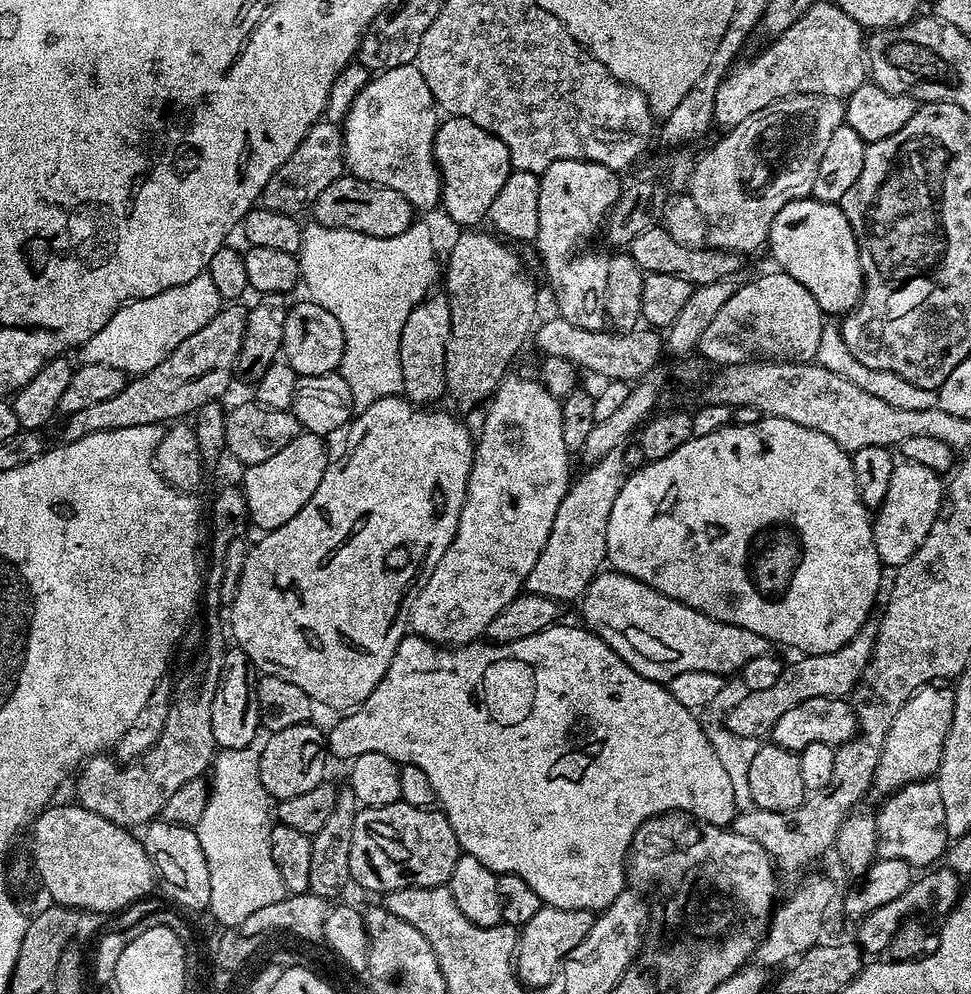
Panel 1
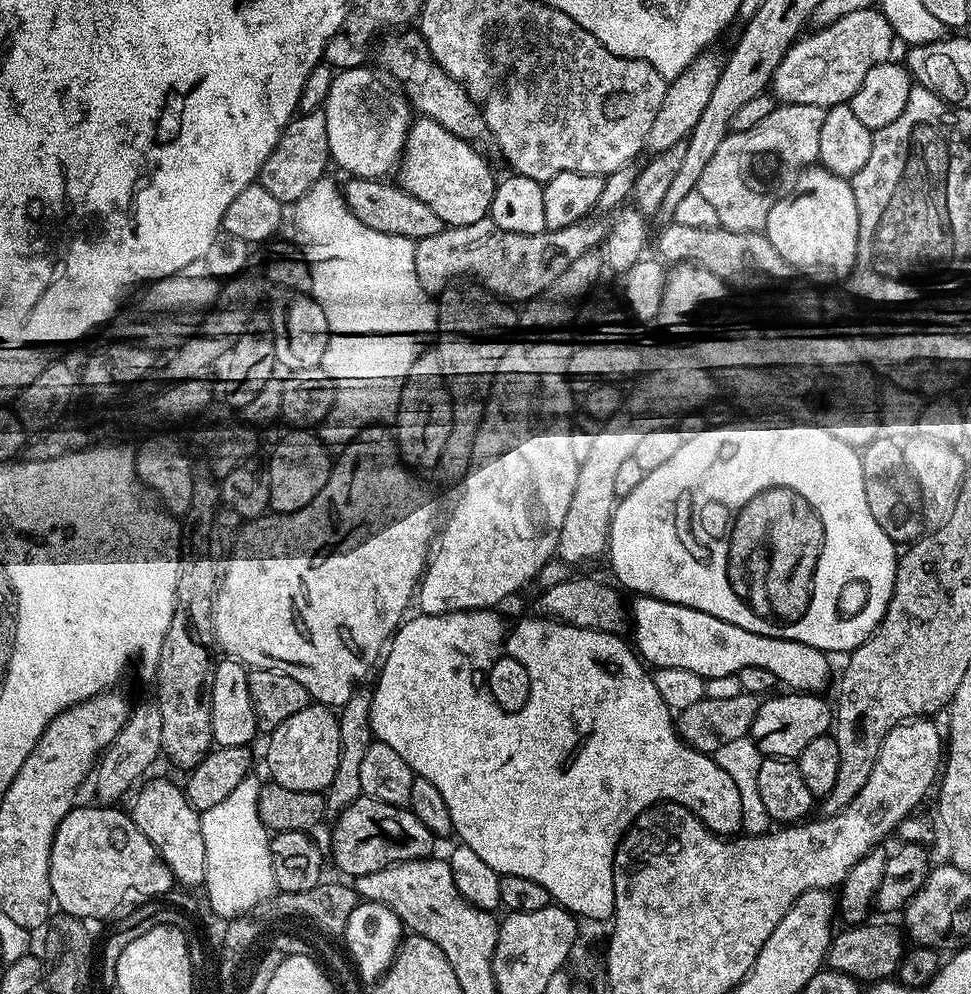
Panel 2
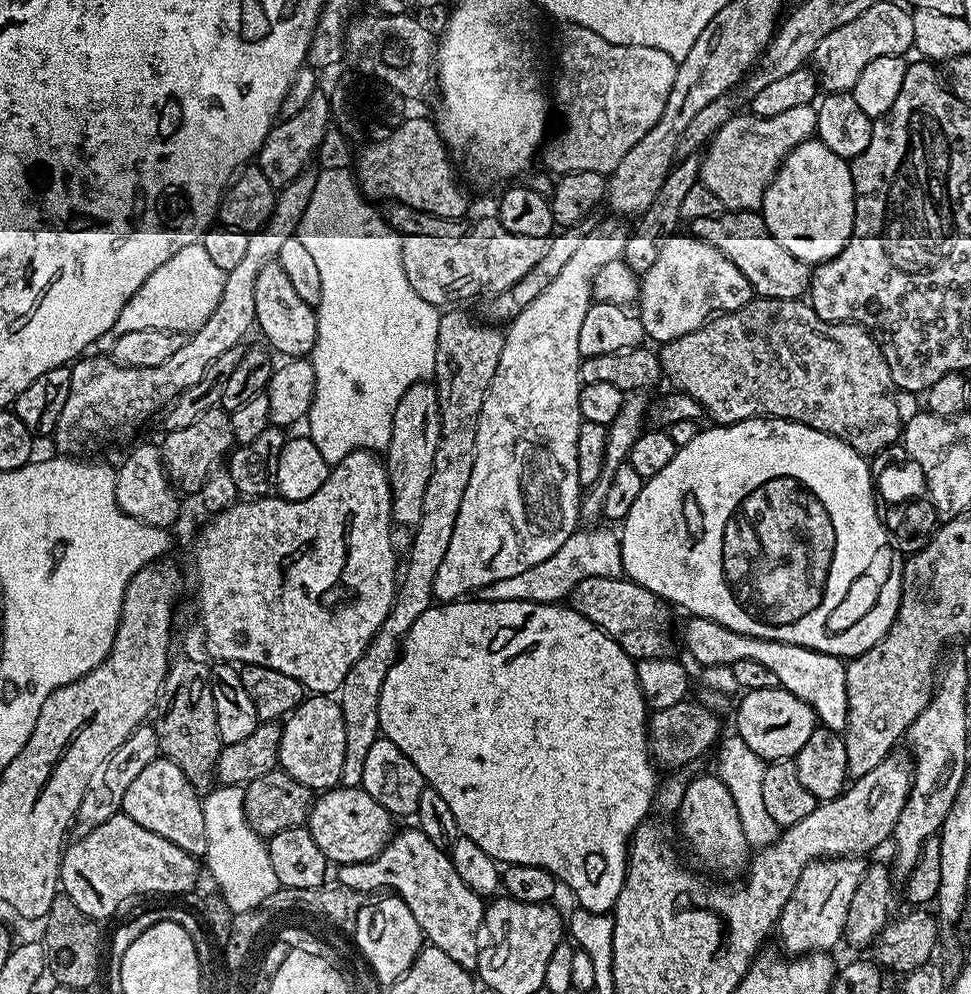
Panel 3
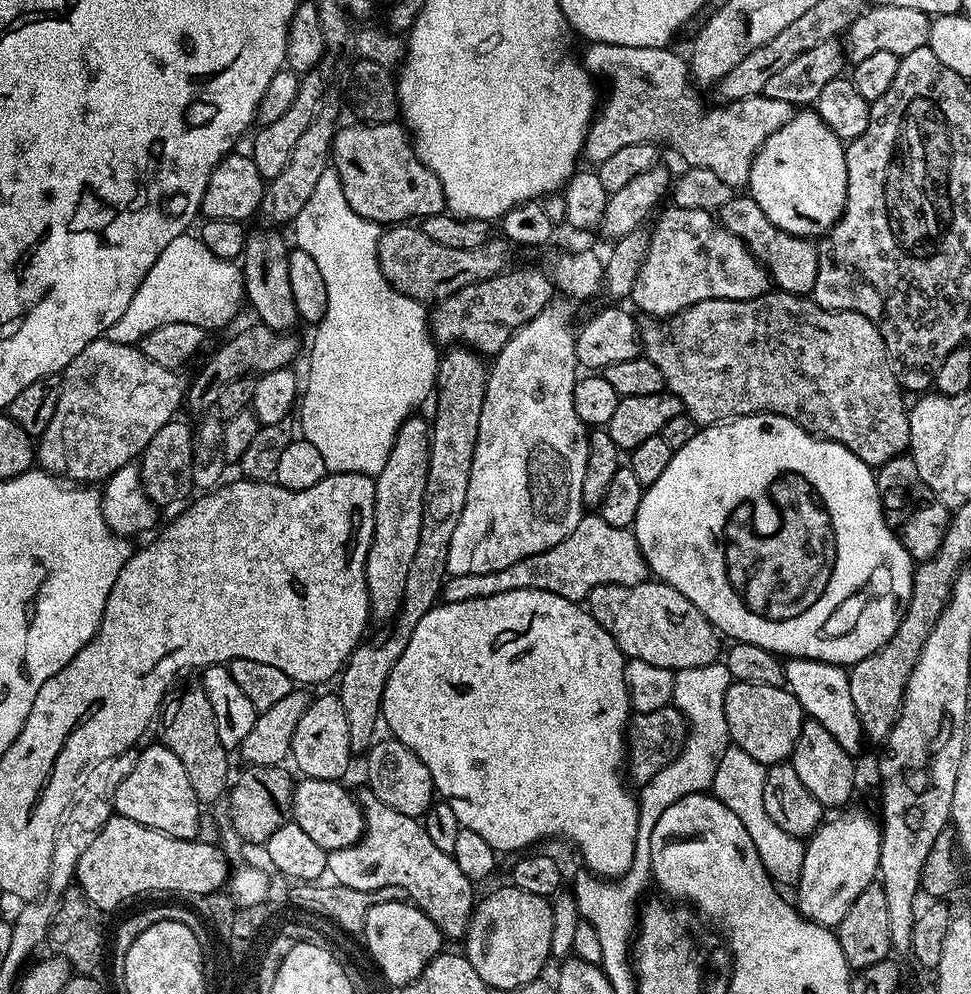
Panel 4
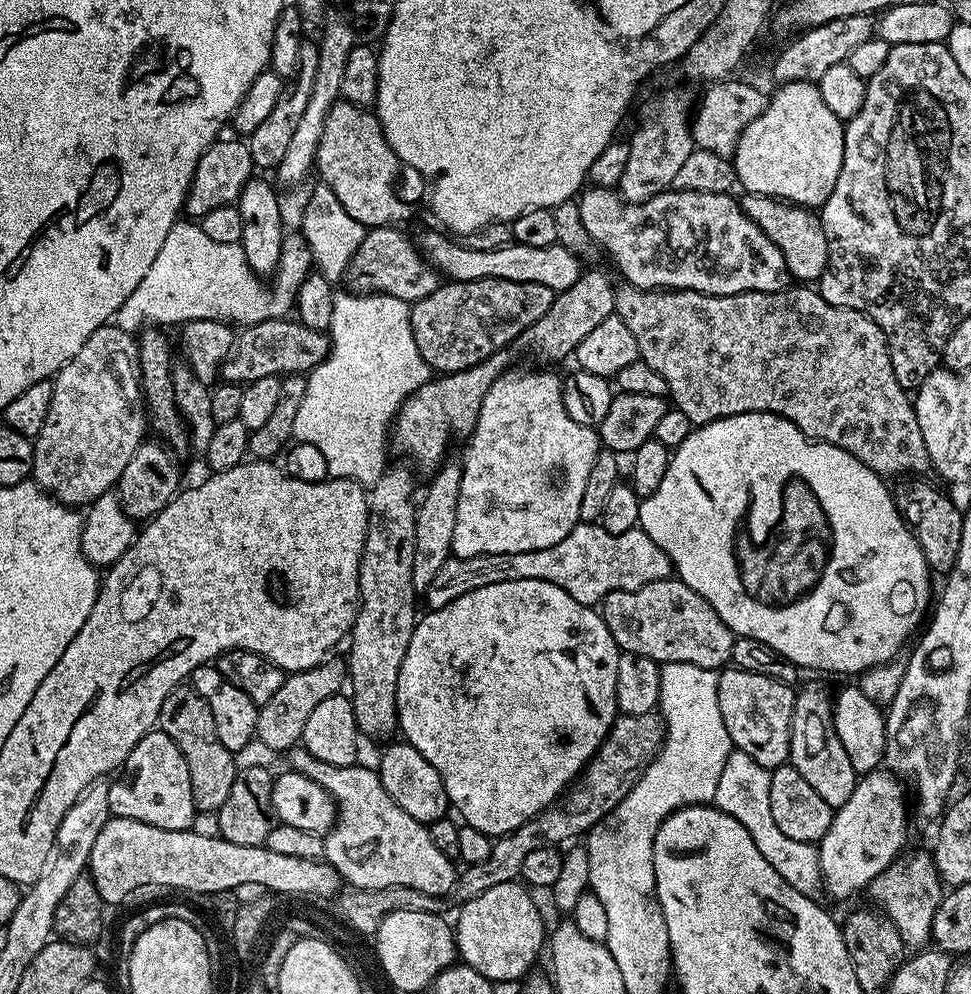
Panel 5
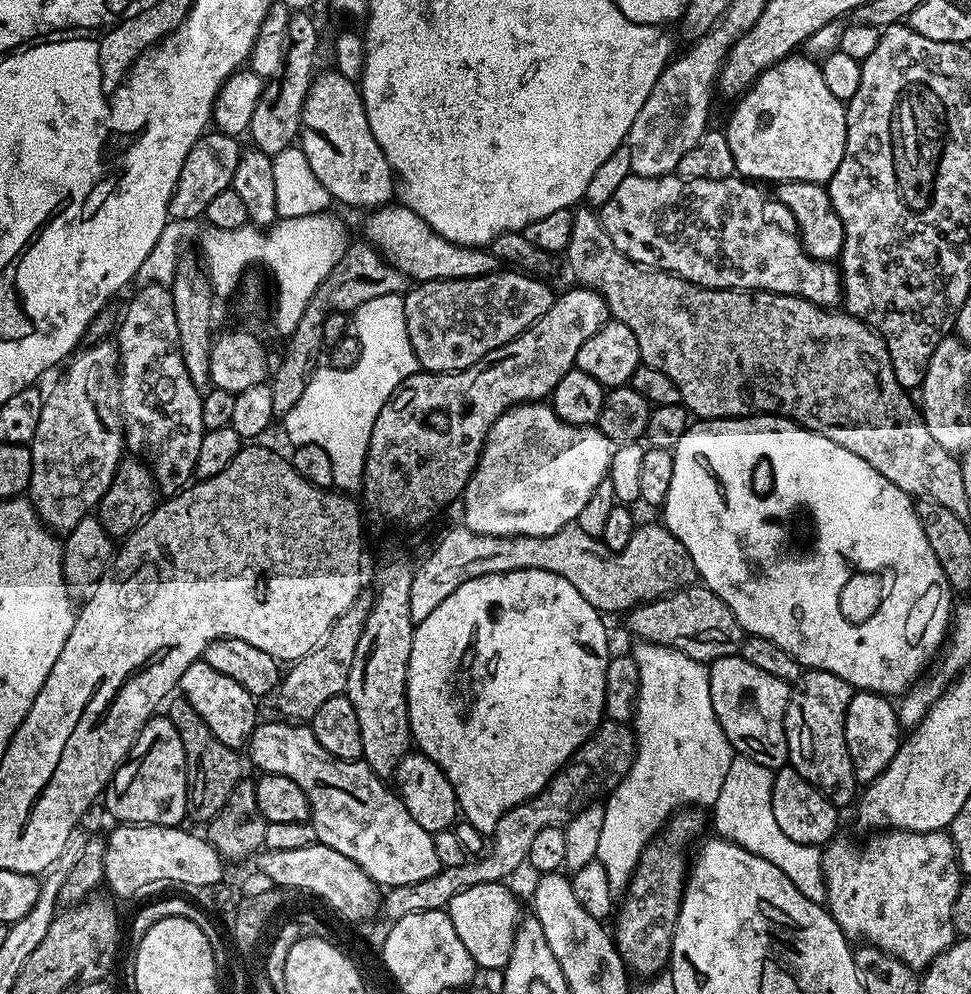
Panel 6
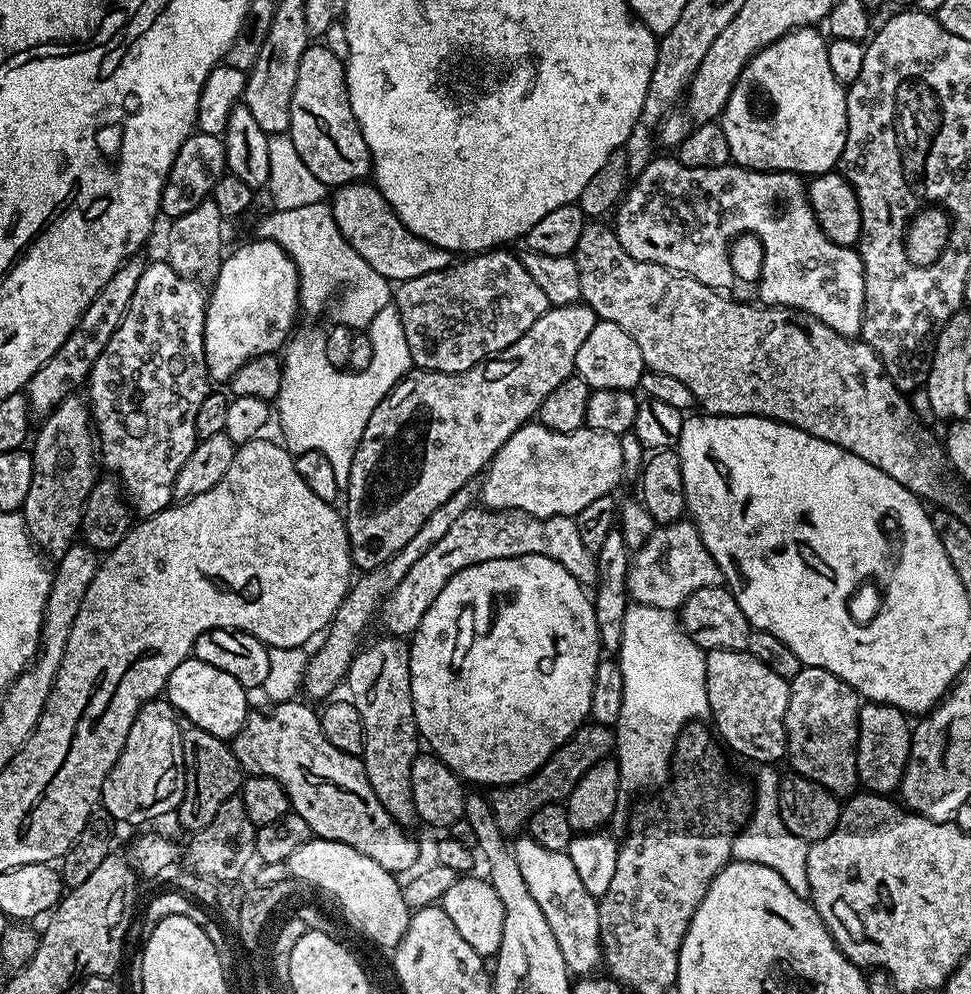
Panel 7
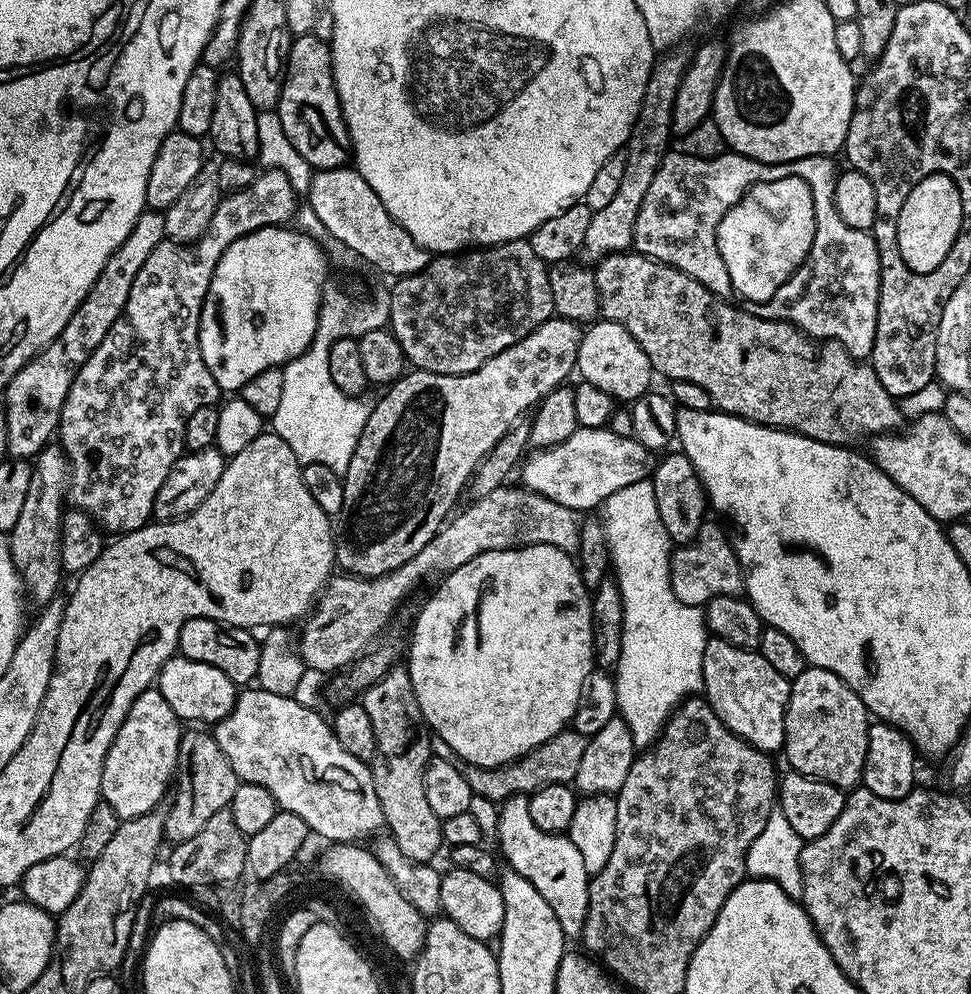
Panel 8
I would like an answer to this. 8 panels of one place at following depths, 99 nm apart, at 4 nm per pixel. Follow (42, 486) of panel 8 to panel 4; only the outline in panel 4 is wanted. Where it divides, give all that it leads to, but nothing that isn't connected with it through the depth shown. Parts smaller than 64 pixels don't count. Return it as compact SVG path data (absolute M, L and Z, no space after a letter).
M101 338L90 342L78 358L66 365L60 376L58 406L50 426L39 436L35 445L36 460L45 472L57 478L75 482L80 486L96 486L109 480L122 466L133 463L143 453L145 446L170 422L186 400L189 381L180 377L175 368L158 366L142 354L135 343L123 344L120 340Z

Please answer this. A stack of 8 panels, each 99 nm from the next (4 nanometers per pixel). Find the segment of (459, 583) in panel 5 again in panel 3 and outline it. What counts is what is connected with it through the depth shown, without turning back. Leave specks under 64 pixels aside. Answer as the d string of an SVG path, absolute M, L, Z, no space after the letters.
M584 526L572 532L570 538L566 538L566 542L562 542L562 546L558 546L550 558L546 558L546 562L538 562L538 566L530 566L530 570L522 570L522 574L502 578L502 582L494 582L479 589L479 599L554 604L571 597L574 586L578 586L582 578L623 577L624 563L619 535L608 528L596 527L600 526Z

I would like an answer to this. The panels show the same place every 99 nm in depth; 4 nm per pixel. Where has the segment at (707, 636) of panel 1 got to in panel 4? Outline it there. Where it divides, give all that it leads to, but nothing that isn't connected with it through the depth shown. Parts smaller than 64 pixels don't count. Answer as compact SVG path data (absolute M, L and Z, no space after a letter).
M792 658L784 666L784 682L789 692L794 694L794 698L800 704L805 717L810 720L822 722L822 726L832 735L834 742L842 746L849 754L857 754L866 745L866 737L862 730L862 722L858 710L854 708L854 701L850 698L850 678L848 677L848 668L838 664L827 664L821 660L801 660Z

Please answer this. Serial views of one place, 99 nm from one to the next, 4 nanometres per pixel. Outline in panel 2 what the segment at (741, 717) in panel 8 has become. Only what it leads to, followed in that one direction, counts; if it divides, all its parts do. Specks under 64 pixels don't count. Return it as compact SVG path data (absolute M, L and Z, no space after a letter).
M789 691L788 696L772 694L761 703L758 714L752 723L750 738L758 746L760 755L767 758L777 756L783 760L791 760L806 750L806 745L814 742L814 738L829 735L834 724L834 708L820 694L810 692Z

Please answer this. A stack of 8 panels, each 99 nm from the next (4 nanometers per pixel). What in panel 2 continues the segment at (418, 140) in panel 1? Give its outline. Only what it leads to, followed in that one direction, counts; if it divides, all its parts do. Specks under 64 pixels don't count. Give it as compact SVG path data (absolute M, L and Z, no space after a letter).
M368 66L339 69L332 77L322 105L331 163L348 172L344 174L349 177L362 180L378 180L387 177L387 172L397 171L404 155L408 127L414 119L408 97L391 83L376 80L377 73L370 69Z

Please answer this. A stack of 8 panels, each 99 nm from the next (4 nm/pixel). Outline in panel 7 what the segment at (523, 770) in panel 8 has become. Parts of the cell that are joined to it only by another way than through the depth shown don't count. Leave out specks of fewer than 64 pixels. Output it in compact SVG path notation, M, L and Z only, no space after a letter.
M586 722L561 748L556 749L556 753L529 780L502 788L492 788L490 812L496 816L502 834L507 838L519 837L527 829L528 819L536 810L547 804L567 801L568 795L578 786L582 776L595 764L609 759L613 752L613 729L607 724Z

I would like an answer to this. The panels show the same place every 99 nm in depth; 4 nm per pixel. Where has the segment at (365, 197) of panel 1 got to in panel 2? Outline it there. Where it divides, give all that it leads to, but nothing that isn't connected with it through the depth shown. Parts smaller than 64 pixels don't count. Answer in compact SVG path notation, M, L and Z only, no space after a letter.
M359 178L345 179L342 184L344 201L348 209L360 222L366 222L372 230L378 230L382 234L394 234L402 238L410 238L413 242L420 241L437 235L445 229L442 218L426 206L426 202L418 202L414 194L410 194L399 183L384 184L383 179L362 180Z

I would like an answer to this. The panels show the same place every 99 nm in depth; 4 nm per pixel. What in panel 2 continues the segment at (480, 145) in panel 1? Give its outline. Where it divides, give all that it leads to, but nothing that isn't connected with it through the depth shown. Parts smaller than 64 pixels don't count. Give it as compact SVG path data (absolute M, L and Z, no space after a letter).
M420 116L413 119L412 125L408 127L404 155L398 165L398 183L407 192L414 194L418 202L426 202L426 206L430 206L430 210L434 210L434 214L442 218L445 226L469 226L472 222L478 222L488 216L498 183L498 176L492 173L491 167L493 168L493 165L488 157L477 145L446 130L446 126L434 122L429 116Z

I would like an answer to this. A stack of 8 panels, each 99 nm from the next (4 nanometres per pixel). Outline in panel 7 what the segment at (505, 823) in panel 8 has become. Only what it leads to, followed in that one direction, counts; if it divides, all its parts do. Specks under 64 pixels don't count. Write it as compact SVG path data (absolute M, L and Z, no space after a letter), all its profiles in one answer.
M526 834L515 841L514 851L527 889L546 916L569 973L580 978L591 977L595 973L592 971L604 964L598 926L600 905L597 897L586 894L586 886L582 886L578 870L574 870L574 862L570 862L567 852L546 850L546 846L538 846L538 842L534 842L534 838Z

